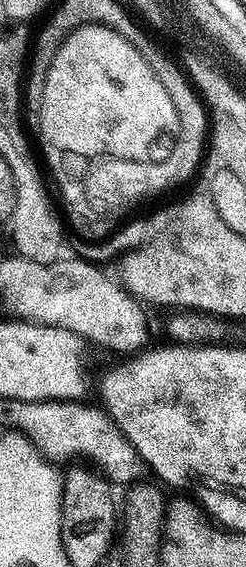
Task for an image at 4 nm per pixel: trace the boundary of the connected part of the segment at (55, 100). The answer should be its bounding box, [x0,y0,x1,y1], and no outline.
[39,25,179,159]

